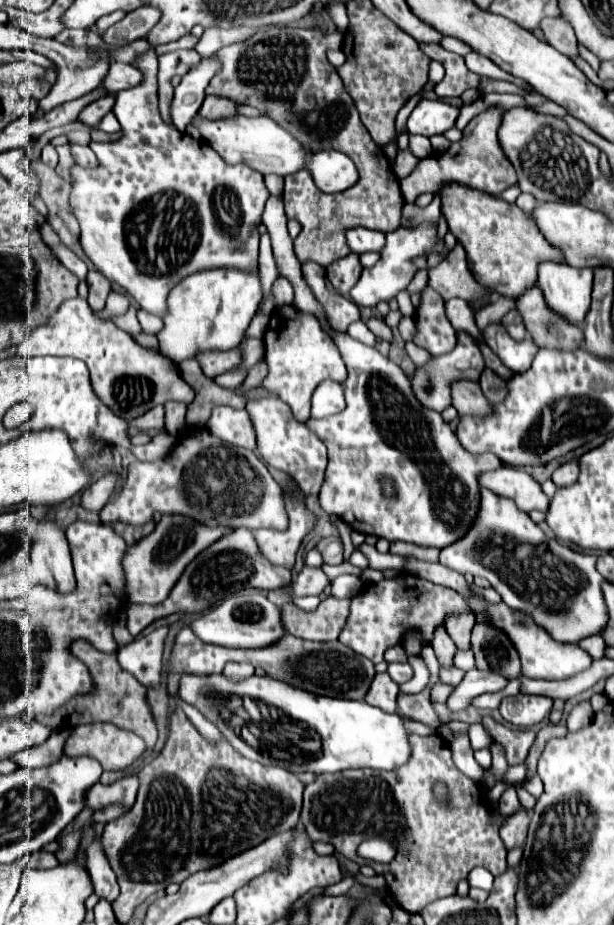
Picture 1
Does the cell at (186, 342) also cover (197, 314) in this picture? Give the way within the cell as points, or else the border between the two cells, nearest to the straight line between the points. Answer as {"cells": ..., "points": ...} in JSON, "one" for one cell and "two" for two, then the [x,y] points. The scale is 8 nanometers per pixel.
{"cells":"one","points":[[190,327]]}

